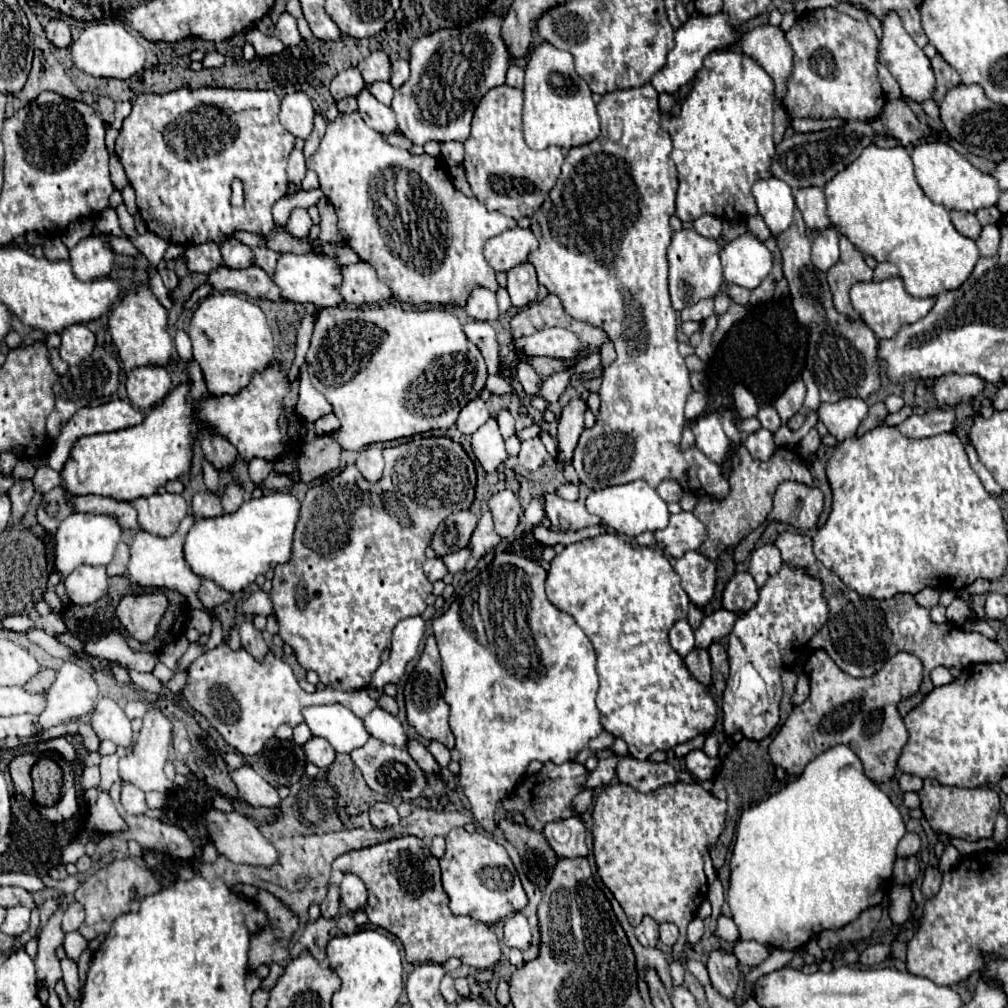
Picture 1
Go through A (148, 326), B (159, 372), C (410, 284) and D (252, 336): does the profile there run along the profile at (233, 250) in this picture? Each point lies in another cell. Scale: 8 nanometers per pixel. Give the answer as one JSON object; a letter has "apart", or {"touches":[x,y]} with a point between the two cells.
{"A":"apart","B":"apart","C":"apart","D":"apart"}

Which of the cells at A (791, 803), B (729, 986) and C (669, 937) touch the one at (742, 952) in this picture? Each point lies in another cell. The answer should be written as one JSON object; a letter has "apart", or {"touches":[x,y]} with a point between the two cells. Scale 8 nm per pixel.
{"A":{"touches":[753,940]},"B":{"touches":[736,957]},"C":"apart"}

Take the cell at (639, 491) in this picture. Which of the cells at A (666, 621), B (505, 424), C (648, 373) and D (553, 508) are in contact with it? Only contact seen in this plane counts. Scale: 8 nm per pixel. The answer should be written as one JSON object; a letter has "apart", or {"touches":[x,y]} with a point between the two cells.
{"A":{"touches":[617,533]},"B":"apart","C":{"touches":[626,483]},"D":{"touches":[593,513]}}

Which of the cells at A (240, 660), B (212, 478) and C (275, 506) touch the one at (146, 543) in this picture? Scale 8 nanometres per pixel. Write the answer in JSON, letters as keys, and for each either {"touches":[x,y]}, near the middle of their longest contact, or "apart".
{"A":"apart","B":"apart","C":{"touches":[184,556]}}

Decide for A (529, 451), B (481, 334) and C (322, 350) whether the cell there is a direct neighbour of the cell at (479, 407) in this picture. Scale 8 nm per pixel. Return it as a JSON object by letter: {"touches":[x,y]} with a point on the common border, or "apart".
{"A":"apart","B":"apart","C":{"touches":[463,407]}}

